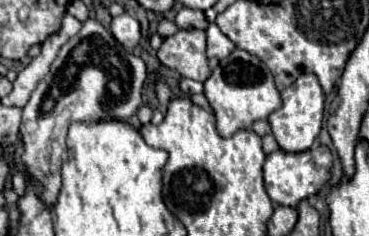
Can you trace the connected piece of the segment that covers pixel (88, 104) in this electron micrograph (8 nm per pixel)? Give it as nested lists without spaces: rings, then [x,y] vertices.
[[[96,19],[84,21],[80,33],[60,49],[50,73],[38,83],[26,103],[20,125],[20,139],[24,143],[20,163],[26,177],[38,181],[42,187],[38,199],[42,199],[48,209],[54,207],[62,187],[60,167],[68,159],[66,135],[70,123],[90,123],[90,119],[128,121],[142,105],[146,77],[144,61],[124,49]]]

